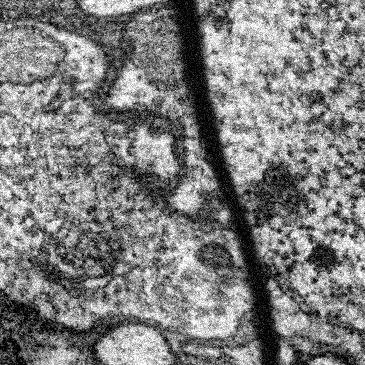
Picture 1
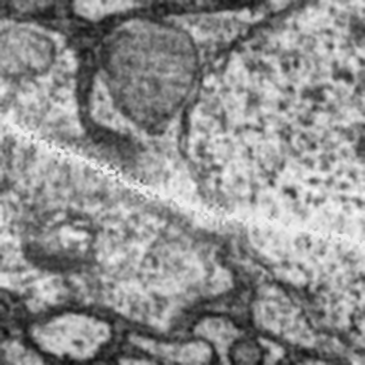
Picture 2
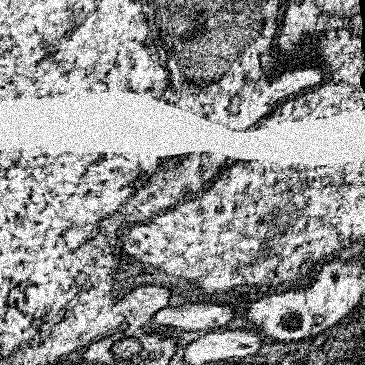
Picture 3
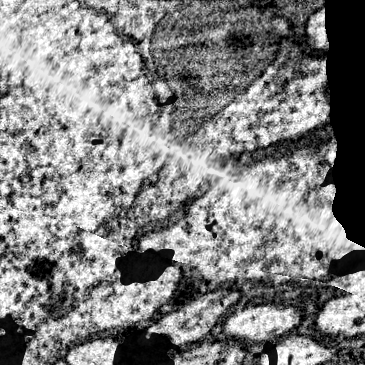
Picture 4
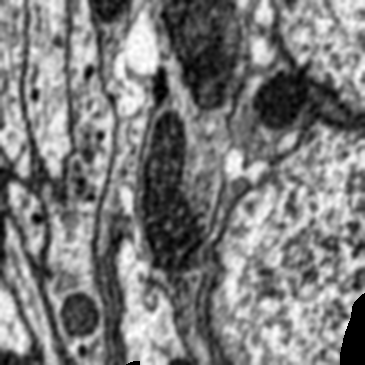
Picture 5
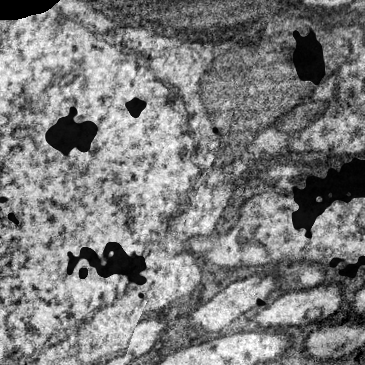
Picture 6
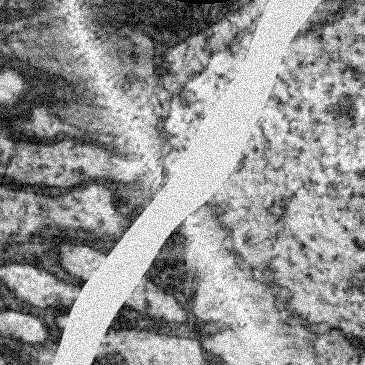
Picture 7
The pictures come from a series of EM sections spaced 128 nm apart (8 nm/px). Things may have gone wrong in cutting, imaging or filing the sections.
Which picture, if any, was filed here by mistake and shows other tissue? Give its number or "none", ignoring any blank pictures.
5

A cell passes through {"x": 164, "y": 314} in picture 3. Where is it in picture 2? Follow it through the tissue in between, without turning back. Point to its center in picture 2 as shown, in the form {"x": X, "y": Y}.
{"x": 197, "y": 354}

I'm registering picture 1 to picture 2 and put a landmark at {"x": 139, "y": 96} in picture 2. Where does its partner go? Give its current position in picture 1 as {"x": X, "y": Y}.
{"x": 151, "y": 88}

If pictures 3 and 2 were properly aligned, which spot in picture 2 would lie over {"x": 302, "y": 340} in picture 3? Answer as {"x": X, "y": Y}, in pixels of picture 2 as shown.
{"x": 41, "y": 353}

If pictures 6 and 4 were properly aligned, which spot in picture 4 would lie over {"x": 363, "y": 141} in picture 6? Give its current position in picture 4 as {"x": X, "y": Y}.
{"x": 305, "y": 134}

